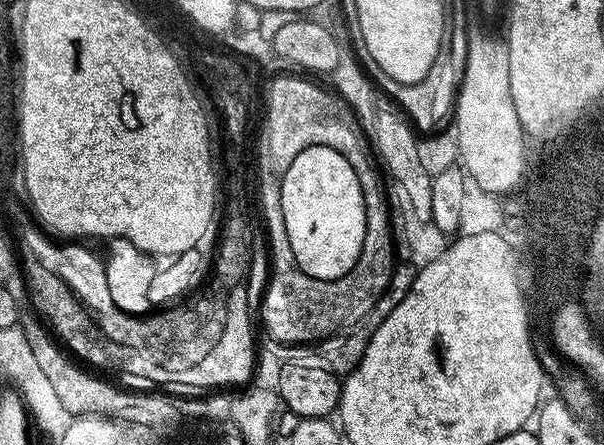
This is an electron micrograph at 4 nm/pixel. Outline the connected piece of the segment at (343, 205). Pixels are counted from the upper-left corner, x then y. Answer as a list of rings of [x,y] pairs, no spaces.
[[[306,151],[290,175],[286,175],[286,191],[282,191],[282,206],[286,207],[284,225],[288,228],[288,245],[296,257],[296,265],[313,279],[339,279],[356,265],[360,249],[364,245],[366,219],[362,216],[362,199],[358,199],[358,183],[354,183],[356,171],[350,171],[334,151]]]

